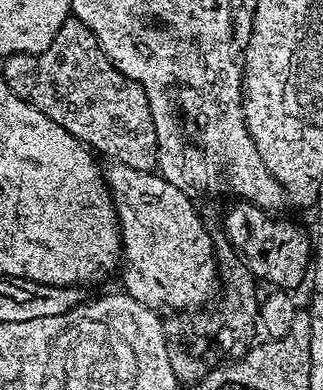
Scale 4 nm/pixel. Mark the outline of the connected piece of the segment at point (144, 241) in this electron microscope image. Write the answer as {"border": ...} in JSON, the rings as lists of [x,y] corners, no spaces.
{"border":[[[111,162],[109,166],[110,168],[108,169],[105,168],[104,178],[106,181],[106,186],[110,188],[110,198],[113,199],[114,201],[114,212],[116,212],[116,214],[118,215],[118,234],[120,236],[120,255],[121,255],[121,258],[124,260],[124,267],[126,263],[126,272],[124,272],[122,275],[122,283],[124,286],[126,286],[126,287],[123,287],[125,294],[131,295],[132,298],[134,298],[136,301],[140,301],[146,307],[153,307],[155,309],[163,309],[162,307],[167,307],[165,310],[170,313],[190,313],[190,312],[193,312],[195,309],[205,308],[207,304],[209,304],[206,302],[208,302],[209,299],[211,302],[211,300],[213,300],[216,295],[216,284],[218,283],[218,261],[217,259],[214,258],[214,248],[216,246],[215,240],[213,241],[210,240],[210,235],[208,232],[206,232],[206,227],[204,224],[202,224],[202,219],[200,216],[198,216],[197,209],[194,208],[195,200],[191,198],[191,196],[185,195],[185,193],[183,193],[180,189],[176,189],[176,185],[172,185],[170,182],[168,182],[168,180],[159,177],[157,174],[151,173],[149,171],[137,171],[136,169],[132,169],[131,167],[129,167],[128,165],[124,165],[123,163]]]}

